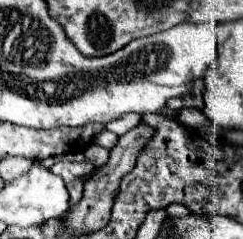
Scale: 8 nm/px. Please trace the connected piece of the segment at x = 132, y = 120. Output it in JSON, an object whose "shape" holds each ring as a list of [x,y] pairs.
{"shape":[[[128,114],[128,116],[124,116],[124,118],[118,118],[118,120],[110,122],[110,124],[106,124],[106,130],[114,132],[116,136],[122,136],[122,134],[126,134],[128,130],[132,130],[132,128],[138,124],[138,120],[140,120],[138,114]]]}

